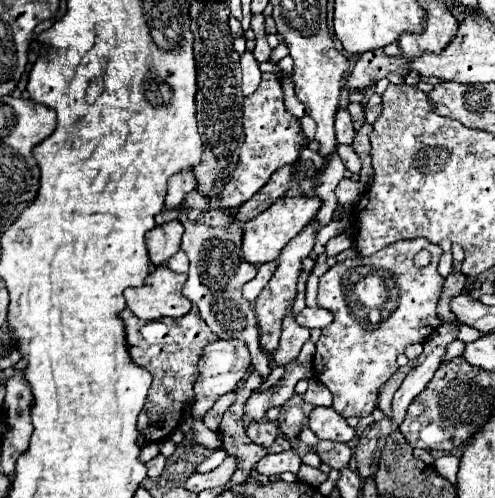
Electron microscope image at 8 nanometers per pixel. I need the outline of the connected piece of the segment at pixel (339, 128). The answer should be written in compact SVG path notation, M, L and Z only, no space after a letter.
M338 110L336 114L336 138L338 144L352 144L354 142L354 128L348 110Z

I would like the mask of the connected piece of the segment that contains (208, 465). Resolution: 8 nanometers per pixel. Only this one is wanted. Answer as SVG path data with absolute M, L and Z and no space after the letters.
M219 449L213 452L213 454L203 461L197 468L197 473L206 473L215 468L217 468L224 459L228 456L227 452L224 449Z

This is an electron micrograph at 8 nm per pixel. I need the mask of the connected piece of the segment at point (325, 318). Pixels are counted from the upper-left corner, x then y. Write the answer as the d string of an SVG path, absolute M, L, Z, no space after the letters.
M304 308L298 316L296 316L300 326L306 328L326 328L332 322L332 314L324 308Z

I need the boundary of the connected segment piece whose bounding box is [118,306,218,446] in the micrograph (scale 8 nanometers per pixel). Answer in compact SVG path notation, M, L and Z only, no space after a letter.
M194 306L182 318L164 318L164 320L140 320L128 308L118 314L126 330L126 346L134 364L146 368L152 374L152 386L144 404L144 410L138 418L138 442L146 446L150 442L166 440L176 426L180 424L186 404L194 400L194 382L198 378L198 358L206 344L218 340L208 324L200 318L198 308Z

